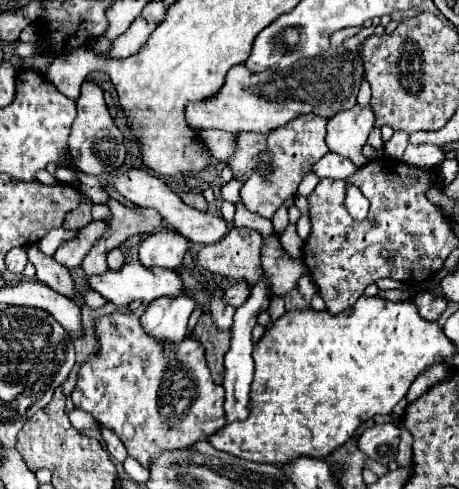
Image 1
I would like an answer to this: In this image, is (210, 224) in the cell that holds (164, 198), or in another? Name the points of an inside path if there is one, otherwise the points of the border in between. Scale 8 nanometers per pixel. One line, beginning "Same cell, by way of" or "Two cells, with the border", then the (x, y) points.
Same cell, by way of (184, 215)

